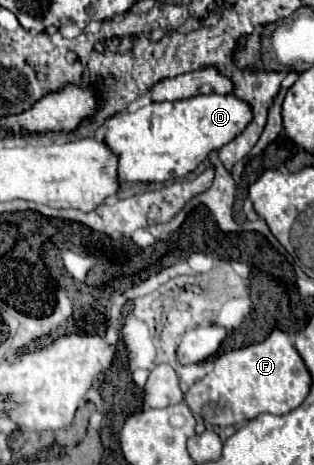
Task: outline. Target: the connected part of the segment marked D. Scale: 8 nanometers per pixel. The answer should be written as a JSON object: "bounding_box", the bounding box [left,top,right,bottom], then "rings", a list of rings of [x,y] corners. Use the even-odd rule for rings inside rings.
{"bounding_box":[102,94,252,182],"rings":[[[198,94],[196,98],[176,100],[176,102],[152,102],[148,106],[138,108],[136,112],[114,114],[106,120],[106,132],[102,142],[110,148],[110,152],[118,158],[118,180],[120,182],[166,182],[172,178],[184,178],[192,172],[210,152],[218,150],[222,144],[228,144],[248,122],[252,120],[252,112],[246,102],[240,102],[232,94]]]}

